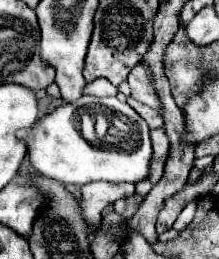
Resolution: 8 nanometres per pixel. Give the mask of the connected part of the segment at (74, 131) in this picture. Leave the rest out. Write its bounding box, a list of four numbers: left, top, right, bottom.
[17,97,151,185]

